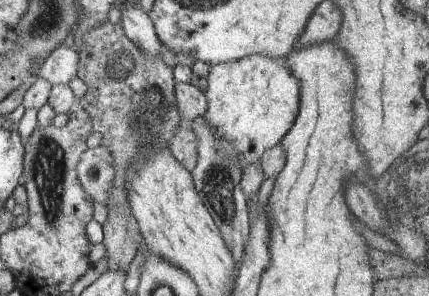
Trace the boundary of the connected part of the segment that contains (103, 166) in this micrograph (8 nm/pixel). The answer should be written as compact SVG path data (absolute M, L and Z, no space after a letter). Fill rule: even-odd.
M102 143L88 148L77 165L77 174L84 191L96 202L105 203L115 185L115 159Z

